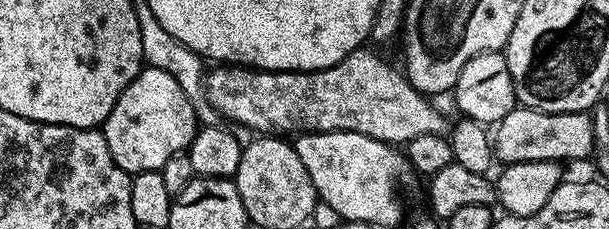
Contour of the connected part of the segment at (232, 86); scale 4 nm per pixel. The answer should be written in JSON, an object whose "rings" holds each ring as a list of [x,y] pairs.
{"rings":[[[360,47],[355,49],[349,55],[345,55],[345,59],[341,59],[341,63],[337,63],[333,67],[325,67],[324,69],[315,69],[312,73],[273,73],[265,69],[253,69],[242,65],[223,65],[215,67],[215,69],[206,74],[205,84],[207,87],[207,98],[211,106],[220,113],[228,122],[236,121],[239,125],[244,125],[247,129],[256,129],[254,132],[259,135],[298,135],[301,133],[332,133],[333,131],[345,131],[346,133],[360,133],[361,135],[369,135],[378,141],[385,141],[392,147],[406,146],[408,141],[417,139],[417,135],[425,135],[426,133],[442,133],[446,134],[449,129],[449,121],[442,117],[433,106],[430,105],[428,98],[424,94],[418,93],[415,88],[407,81],[406,76],[398,68],[390,69],[377,54],[374,48]]]}

